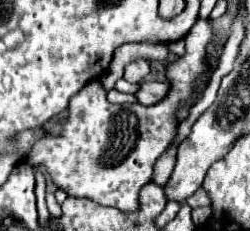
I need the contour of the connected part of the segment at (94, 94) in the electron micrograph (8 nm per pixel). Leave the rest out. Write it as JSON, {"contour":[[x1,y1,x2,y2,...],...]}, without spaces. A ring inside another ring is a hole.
{"contour":[[198,20,192,30,186,36,186,54,166,64,166,82,170,84,168,96,160,100,158,104,144,106,140,102,134,104,112,104,106,100,106,90,100,86,98,80,88,82,76,96,72,96,68,104,68,118,64,124,64,130,58,136,44,136,38,140,32,148,32,152,26,156,28,164,42,164,44,170,50,174,52,182,64,190,72,198,90,198,104,206,114,206,120,210,136,210,138,206,138,192,140,188,150,182,152,178,152,166,156,158,170,146,176,134,176,120,174,110,178,104,192,92,194,86,200,88,200,80,206,72,204,56,206,56,206,44,210,42,212,30,206,20]]}

